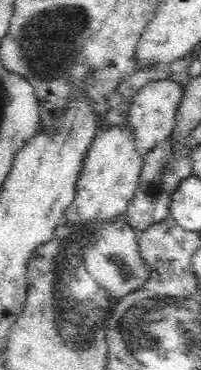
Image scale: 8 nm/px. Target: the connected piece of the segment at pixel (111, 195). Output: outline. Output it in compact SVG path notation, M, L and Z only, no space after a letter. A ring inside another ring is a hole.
M111 126L107 130L99 130L76 184L74 203L79 214L77 222L123 214L139 187L143 166L144 160L137 152L136 136L130 126Z

